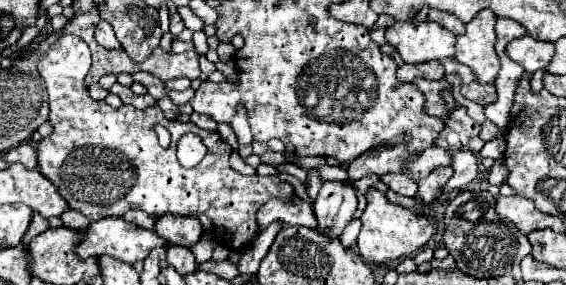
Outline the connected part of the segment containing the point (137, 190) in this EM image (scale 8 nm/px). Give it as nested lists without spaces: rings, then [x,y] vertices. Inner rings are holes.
[[[74,34],[60,36],[46,54],[38,60],[38,74],[46,82],[46,90],[50,94],[50,122],[54,126],[54,132],[38,142],[38,168],[40,172],[50,178],[58,188],[62,198],[68,202],[70,208],[82,212],[92,222],[100,218],[110,216],[124,216],[128,210],[138,208],[148,212],[150,216],[162,216],[162,214],[176,214],[176,216],[196,216],[206,214],[216,230],[218,242],[232,250],[244,250],[248,248],[254,238],[260,234],[260,226],[256,222],[256,212],[262,204],[266,204],[272,196],[288,202],[294,196],[294,186],[288,182],[282,182],[278,176],[242,176],[230,168],[228,156],[230,146],[218,136],[218,132],[208,132],[198,128],[196,124],[168,120],[160,106],[150,106],[146,110],[136,110],[134,106],[120,106],[118,110],[108,106],[106,102],[96,102],[90,98],[88,90],[84,88],[84,74],[90,70],[90,48],[84,44],[84,40],[76,38]],[[154,124],[162,124],[170,136],[172,146],[160,148],[156,132],[152,130]],[[194,132],[202,138],[204,146],[208,148],[208,154],[204,160],[190,170],[184,170],[176,160],[176,142],[182,134]]]

